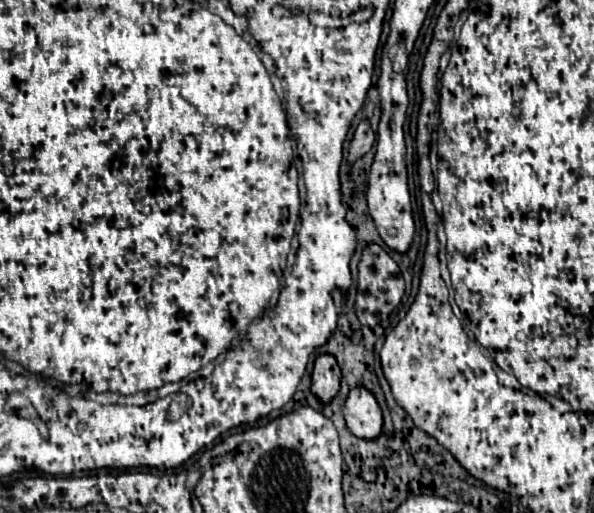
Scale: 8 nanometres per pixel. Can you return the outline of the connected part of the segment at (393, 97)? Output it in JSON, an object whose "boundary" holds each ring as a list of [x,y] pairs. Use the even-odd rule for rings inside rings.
{"boundary":[[[382,64],[382,74],[378,80],[380,100],[382,100],[382,118],[378,126],[378,146],[374,164],[368,174],[368,192],[366,198],[370,216],[374,218],[376,230],[382,236],[384,244],[400,254],[408,252],[414,238],[414,216],[412,202],[408,192],[408,174],[406,174],[406,144],[404,144],[404,122],[409,98],[406,94],[406,73],[394,76],[390,64]]]}

